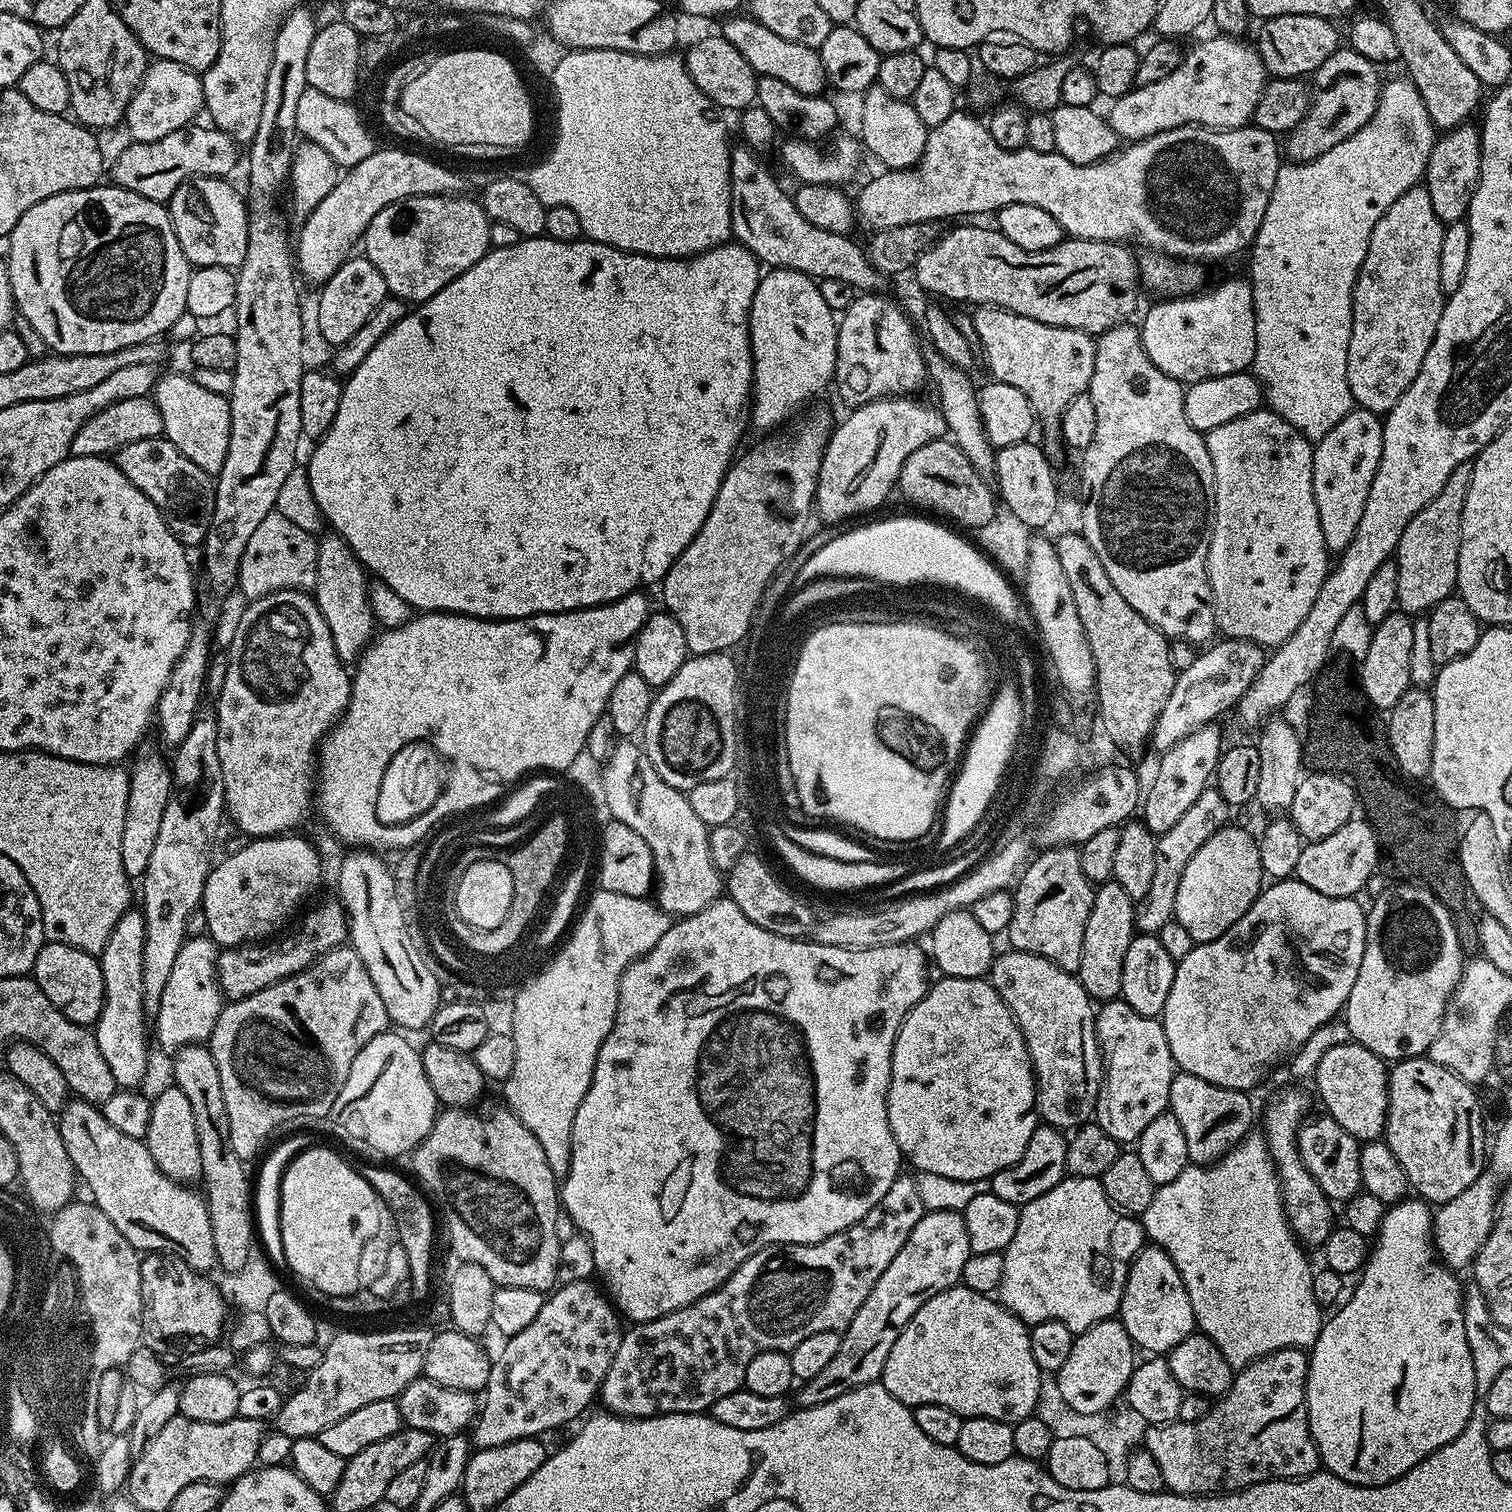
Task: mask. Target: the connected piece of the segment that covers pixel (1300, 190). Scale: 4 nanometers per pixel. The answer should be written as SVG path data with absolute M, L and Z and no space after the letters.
M1401 76L1390 81L1387 79L1383 83L1379 106L1372 115L1371 122L1362 130L1358 130L1358 134L1346 138L1346 142L1338 142L1334 150L1326 150L1326 154L1313 160L1281 163L1277 172L1274 190L1266 206L1266 214L1262 214L1262 226L1256 231L1256 239L1250 245L1250 253L1252 252L1250 283L1254 294L1254 314L1256 315L1256 353L1252 359L1251 371L1260 381L1262 396L1267 407L1277 412L1286 422L1290 422L1290 426L1297 428L1308 440L1315 442L1326 434L1330 434L1330 430L1334 430L1334 426L1338 426L1338 422L1342 422L1342 418L1346 418L1346 414L1354 407L1350 394L1350 382L1346 378L1346 358L1350 350L1352 295L1356 279L1362 262L1366 258L1366 250L1370 246L1370 234L1374 234L1374 226L1378 226L1378 218L1382 218L1382 214L1386 214L1386 210L1390 210L1390 206L1394 206L1394 202L1398 202L1398 198L1402 198L1406 190L1410 190L1425 179L1427 162L1429 162L1431 150L1437 139L1438 130L1433 126L1433 120L1426 111L1422 96L1411 80Z

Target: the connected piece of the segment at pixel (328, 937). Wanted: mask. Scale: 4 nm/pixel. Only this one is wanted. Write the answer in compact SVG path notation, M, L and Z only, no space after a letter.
M339 899L324 900L317 908L306 912L299 917L300 925L289 936L281 935L267 942L253 942L242 944L238 948L225 948L217 955L217 982L229 1001L246 998L274 982L285 980L288 976L306 970L314 961L341 947L349 939L348 913Z

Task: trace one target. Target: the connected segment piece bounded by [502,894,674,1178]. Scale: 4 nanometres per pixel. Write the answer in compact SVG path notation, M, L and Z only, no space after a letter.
M620 894L620 904L624 904L624 908L620 906L620 910L622 910L622 914L620 914L620 948L616 948L616 944L612 944L612 942L604 944L604 940L608 940L608 938L612 940L612 936L604 936L604 934L608 934L604 928L588 930L588 928L580 928L573 923L570 929L571 932L578 932L576 958L580 958L574 962L574 974L564 974L564 980L560 980L562 974L542 975L539 979L532 980L532 983L524 988L523 993L517 994L515 997L528 998L528 1000L517 1000L518 1006L522 1002L530 1002L528 1020L518 1020L518 1026L534 1026L536 1030L540 1030L540 1032L534 1032L536 1036L540 1034L540 1038L513 1040L514 1066L508 1079L502 1084L502 1088L504 1088L503 1103L520 1119L522 1126L526 1126L526 1130L530 1130L530 1134L534 1134L534 1138L538 1138L538 1142L546 1154L546 1162L558 1178L562 1178L568 1173L574 1114L578 1114L578 1106L582 1106L582 1098L586 1098L588 1093L598 1058L598 1050L602 1046L602 1042L606 1042L606 1038L614 1026L622 974L635 960L640 960L650 950L654 950L654 946L658 946L658 938L662 938L662 934L666 934L666 930L674 922L673 917L669 916L667 912L663 912L659 904L651 899L626 898L626 894Z

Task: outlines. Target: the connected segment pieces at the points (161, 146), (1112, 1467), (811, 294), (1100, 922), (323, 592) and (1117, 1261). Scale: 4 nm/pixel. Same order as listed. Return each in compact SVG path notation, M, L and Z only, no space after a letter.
M193 122L182 130L174 130L174 134L166 134L166 138L158 138L158 142L128 142L128 145L116 156L116 161L111 161L110 176L111 183L118 188L125 188L134 194L142 194L142 198L166 202L182 186L182 182L194 179L195 176L219 176L221 178L231 177L236 163L241 163L242 152L236 140L230 134L226 134L220 128L207 126L203 128L200 122Z
M1044 1378L1040 1381L1038 1402L1034 1414L1038 1418L1042 1418L1042 1422L1046 1422L1046 1426L1050 1426L1055 1438L1090 1438L1090 1442L1094 1442L1094 1446L1098 1446L1098 1450L1102 1450L1102 1454L1106 1454L1106 1470L1110 1470L1110 1481L1124 1482L1129 1479L1127 1477L1128 1452L1134 1451L1135 1448L1139 1449L1143 1445L1144 1431L1148 1428L1148 1423L1144 1421L1142 1414L1138 1414L1138 1410L1125 1407L1123 1411L1117 1416L1078 1414L1078 1410L1074 1410L1062 1398L1062 1394L1058 1394L1055 1379Z
M773 268L761 275L748 315L752 343L750 424L753 429L776 430L787 425L801 409L819 401L816 399L833 387L837 327L837 313L826 306L826 298L822 298L820 285L813 277L789 268Z
M1105 882L1092 893L1090 918L1086 918L1086 934L1082 938L1082 962L1078 979L1088 995L1096 1002L1107 1002L1120 996L1122 986L1122 962L1130 942L1137 935L1134 914L1136 905L1115 882Z
M321 535L318 540L314 595L316 605L326 618L326 626L330 626L330 636L334 638L338 658L346 666L352 666L372 643L378 628L377 619L372 615L371 604L368 601L370 580L364 565L354 554L352 547L344 541L343 536L327 535Z
M1069 1175L1060 1180L1054 1190L1046 1190L1042 1198L1034 1198L1034 1202L1020 1208L1018 1230L1014 1230L1010 1246L1003 1250L998 1299L1029 1326L1057 1320L1074 1334L1085 1332L1090 1326L1111 1320L1119 1313L1128 1265L1145 1244L1141 1221L1135 1215L1121 1212L1110 1202L1097 1177Z

